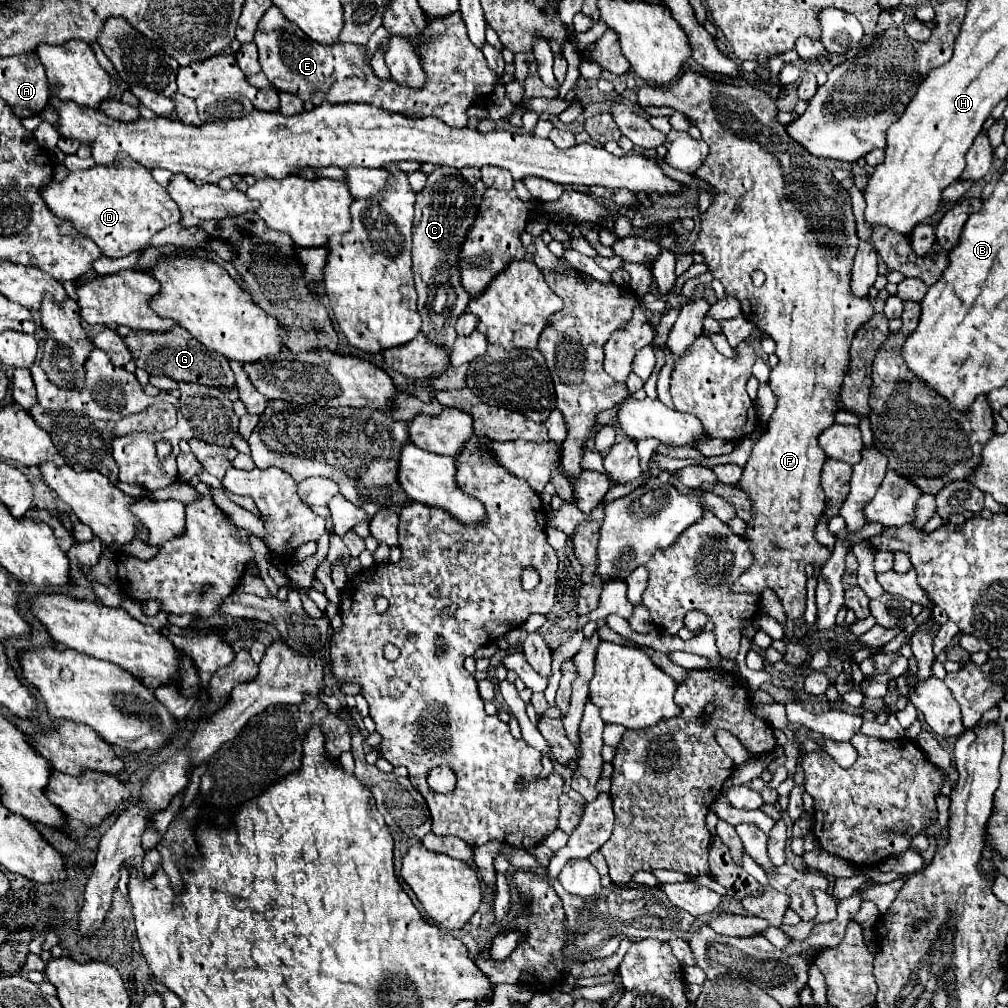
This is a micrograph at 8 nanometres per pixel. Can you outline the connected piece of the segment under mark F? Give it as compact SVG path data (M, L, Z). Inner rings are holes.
M686 71L676 87L660 91L660 87L638 89L640 107L674 107L684 113L710 145L710 153L696 171L712 187L718 189L714 203L706 209L700 221L700 233L694 241L694 251L704 255L714 279L718 279L726 295L742 303L744 317L776 341L778 365L770 371L770 387L778 397L778 407L768 421L766 433L754 443L752 455L744 465L744 473L736 483L750 499L752 519L746 523L746 545L752 551L752 565L734 581L732 592L760 595L762 589L772 589L784 605L786 617L802 617L806 607L806 565L826 565L830 549L816 541L814 527L824 513L826 501L820 485L826 453L818 445L818 435L836 423L838 397L844 377L850 367L850 343L856 331L874 315L870 297L856 297L850 289L852 263L858 249L856 219L852 213L850 193L834 179L832 169L808 155L804 147L788 137L784 125L776 121L774 101L746 85L726 85L704 75ZM760 269L766 275L762 287L754 287L750 273Z

